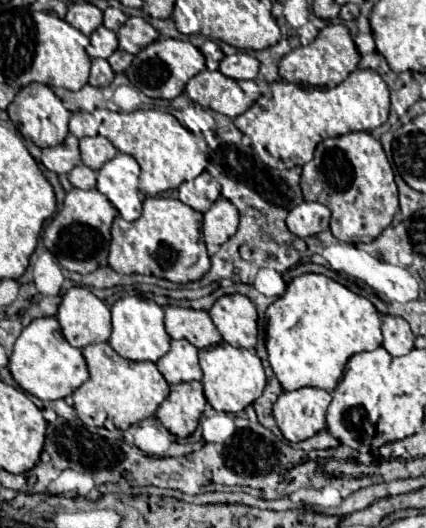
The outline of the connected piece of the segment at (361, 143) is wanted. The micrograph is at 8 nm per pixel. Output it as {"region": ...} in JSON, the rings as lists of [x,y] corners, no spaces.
{"region":[[[350,132],[338,138],[322,140],[314,152],[314,158],[302,168],[302,192],[304,200],[320,202],[332,210],[330,230],[340,242],[372,242],[376,240],[382,230],[386,230],[398,212],[398,188],[394,182],[392,166],[382,150],[382,144],[368,132]]]}

